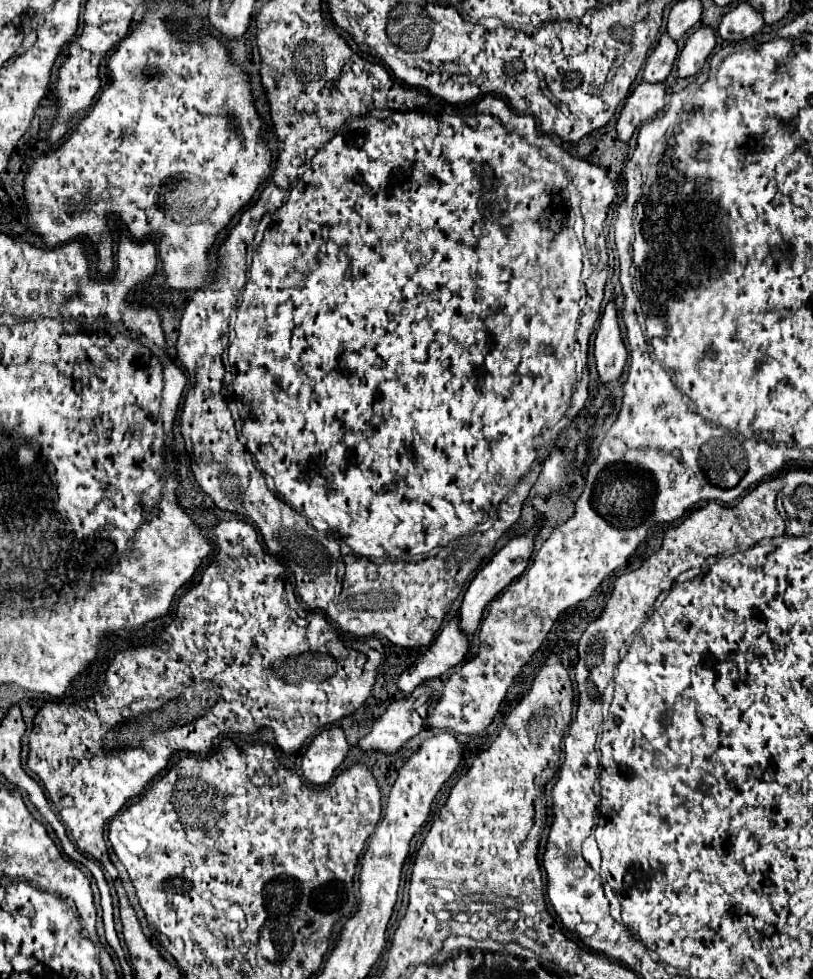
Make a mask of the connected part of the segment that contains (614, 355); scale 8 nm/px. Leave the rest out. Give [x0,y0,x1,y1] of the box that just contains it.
[594,297,628,383]

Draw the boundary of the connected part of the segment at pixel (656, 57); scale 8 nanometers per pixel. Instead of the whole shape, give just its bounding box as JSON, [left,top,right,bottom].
[644,33,678,83]

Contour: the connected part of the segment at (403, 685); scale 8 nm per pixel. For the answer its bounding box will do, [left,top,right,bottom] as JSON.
[396,617,468,695]

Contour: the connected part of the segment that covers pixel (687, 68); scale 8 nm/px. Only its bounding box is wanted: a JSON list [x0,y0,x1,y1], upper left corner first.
[678,27,716,77]

